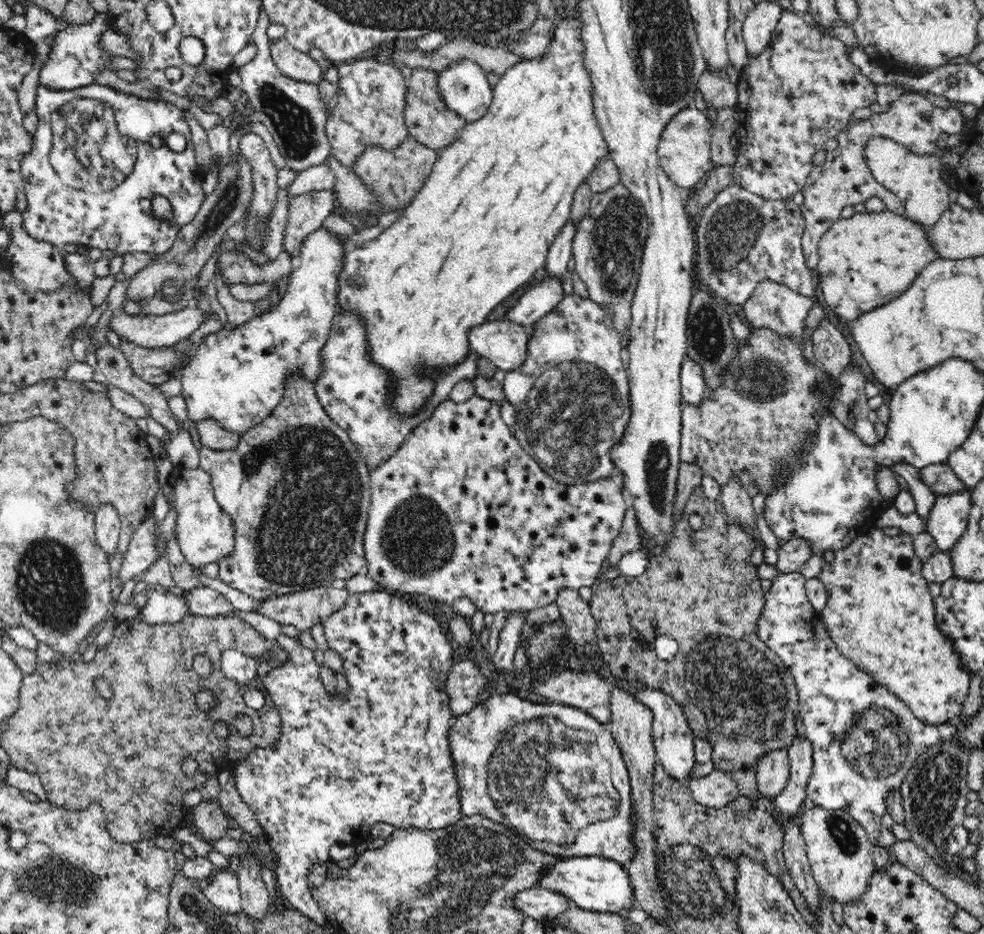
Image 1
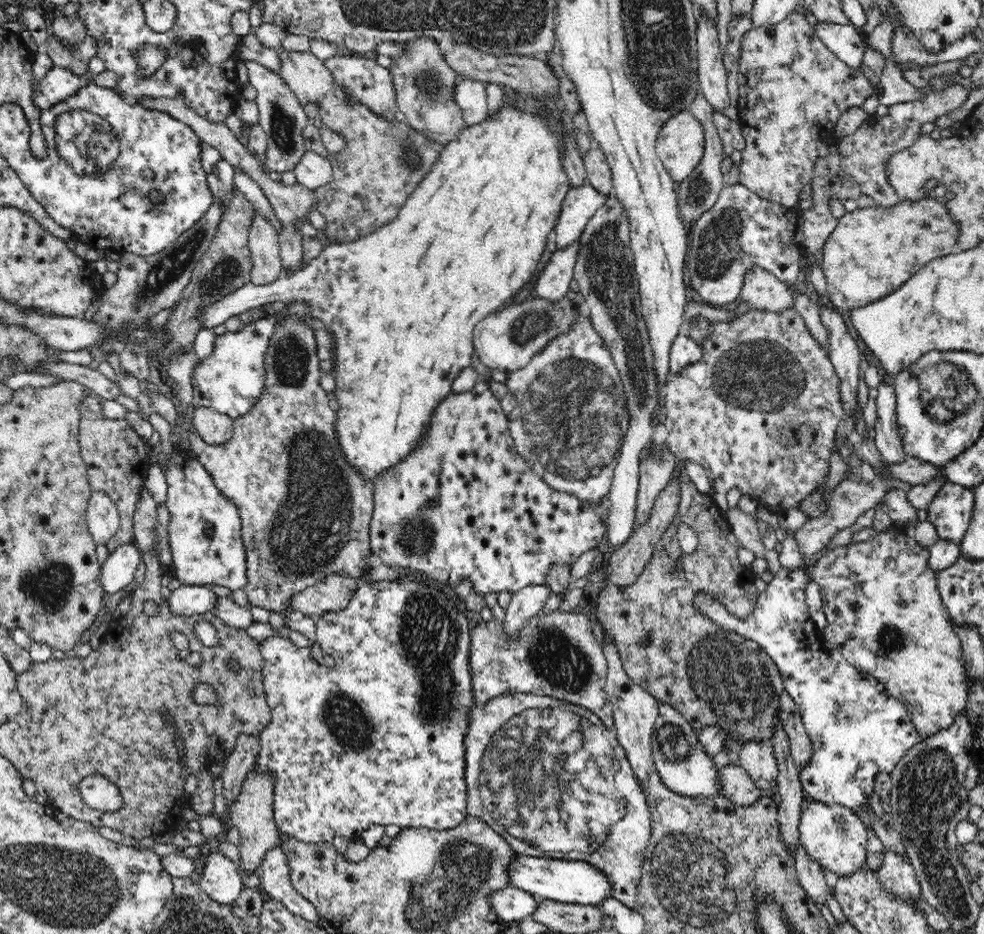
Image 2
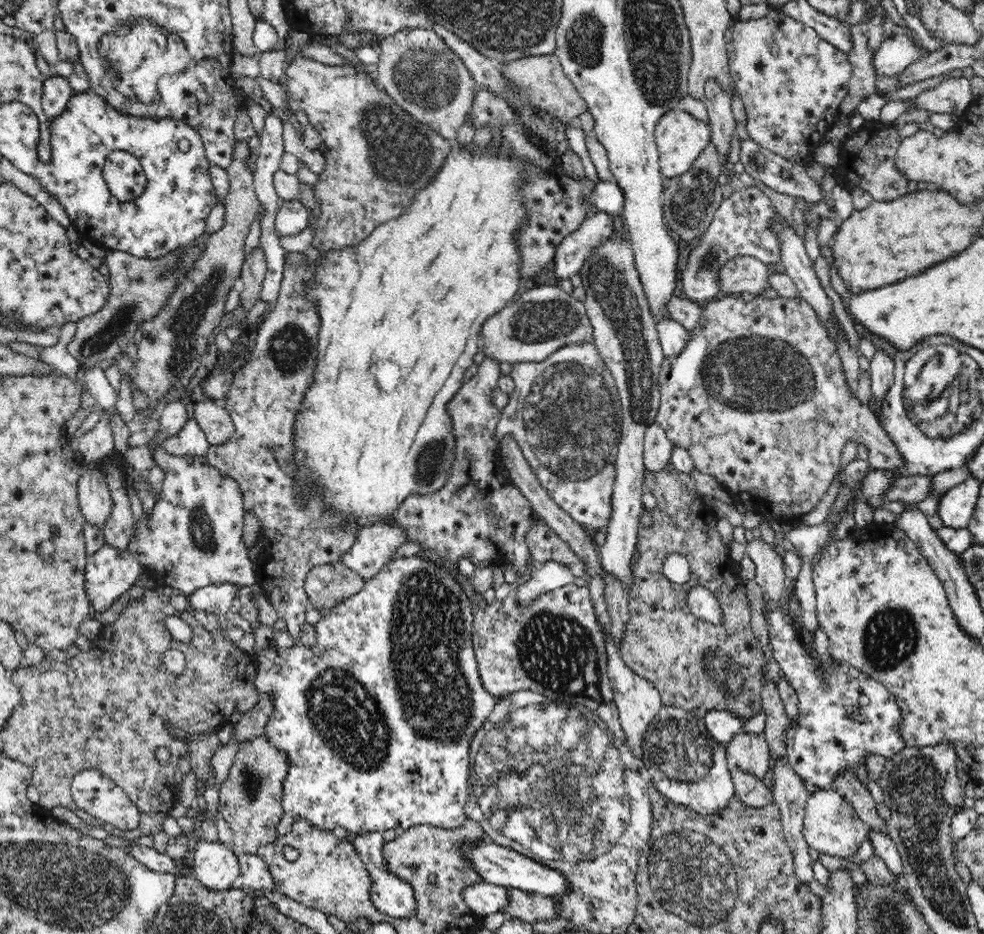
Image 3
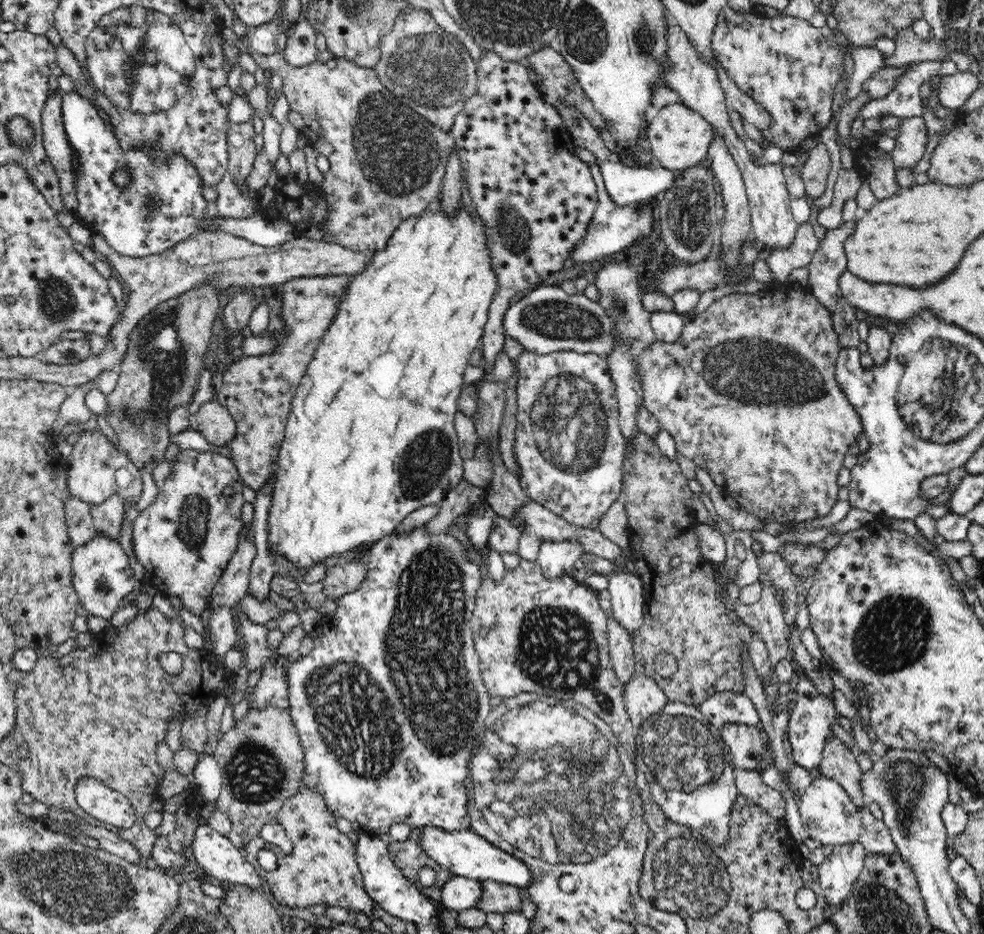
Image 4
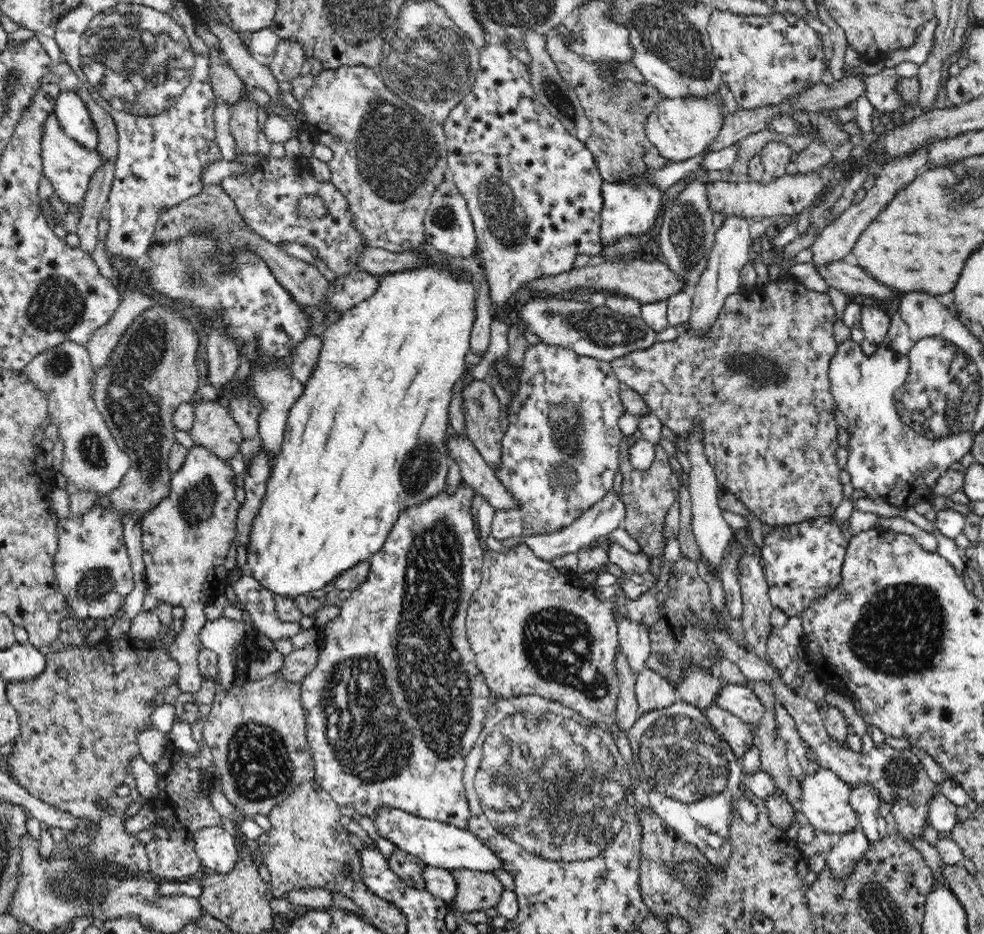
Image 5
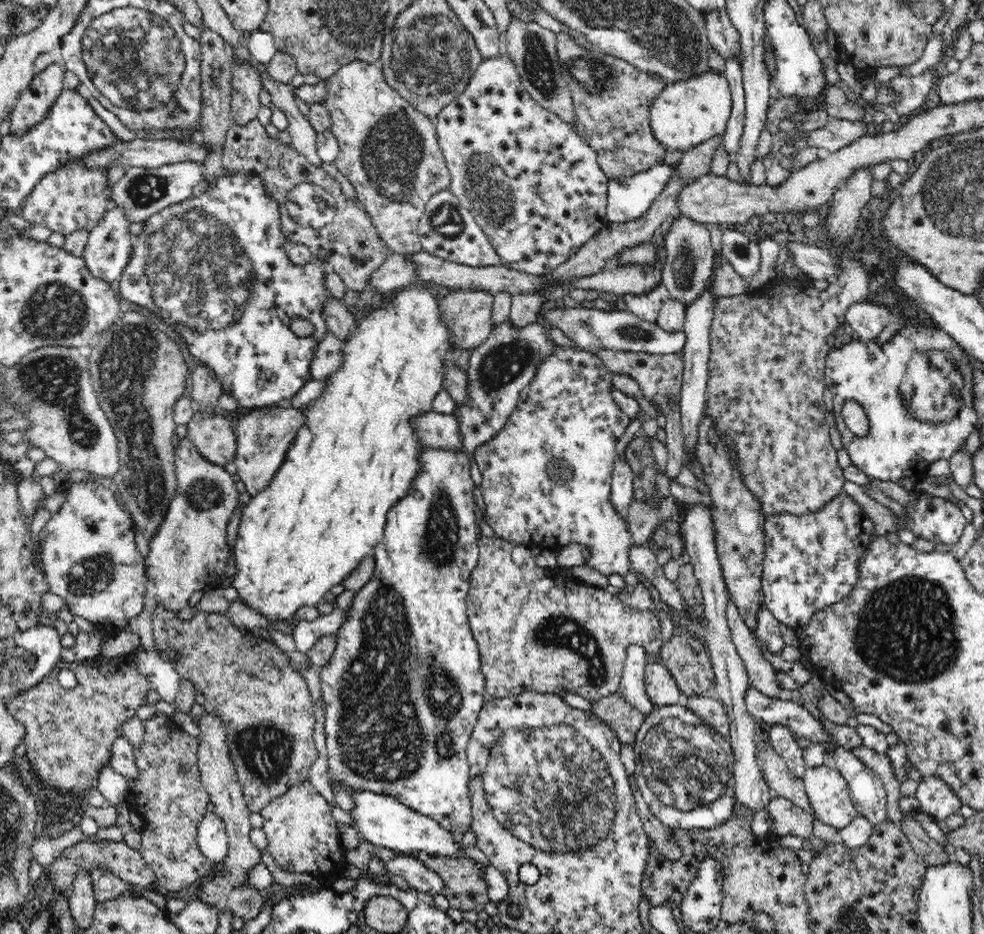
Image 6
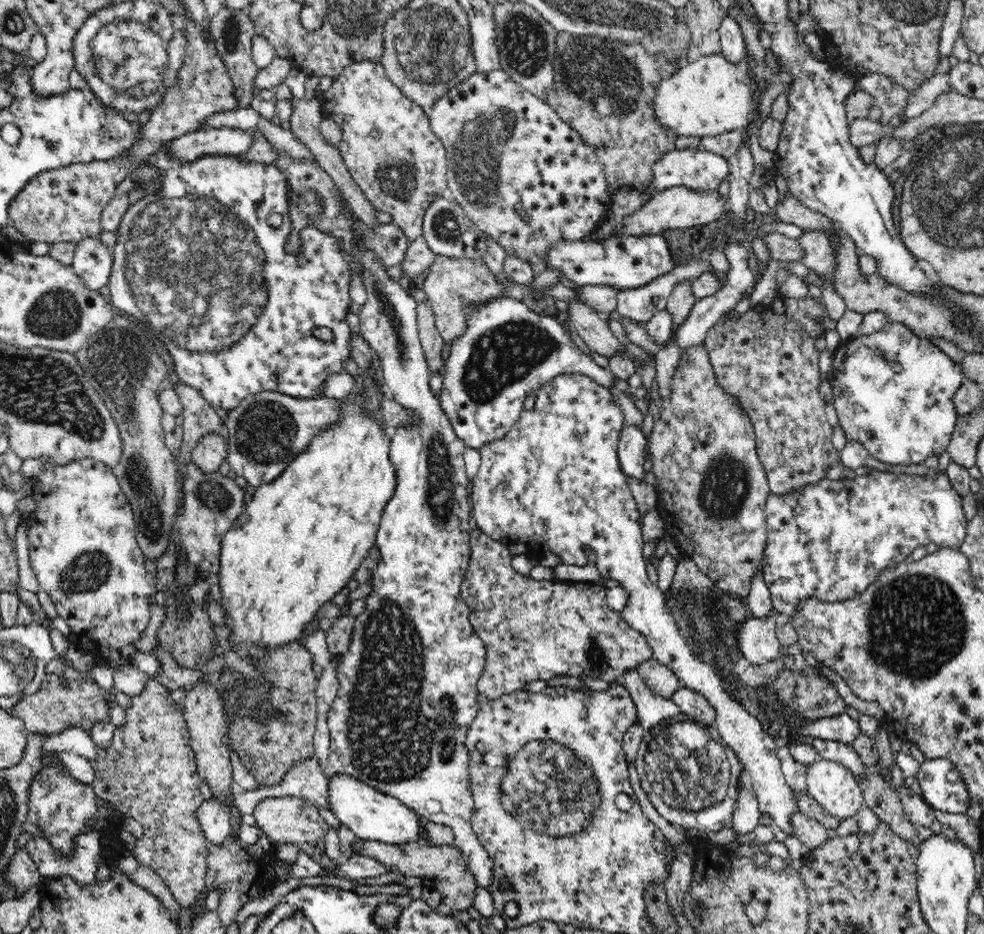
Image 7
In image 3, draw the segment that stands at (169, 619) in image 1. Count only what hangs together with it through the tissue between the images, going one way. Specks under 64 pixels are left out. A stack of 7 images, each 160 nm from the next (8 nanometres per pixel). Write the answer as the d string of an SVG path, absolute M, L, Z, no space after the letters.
M228 583L196 588L187 597L188 611L206 630L214 632L229 624L228 614L238 587Z

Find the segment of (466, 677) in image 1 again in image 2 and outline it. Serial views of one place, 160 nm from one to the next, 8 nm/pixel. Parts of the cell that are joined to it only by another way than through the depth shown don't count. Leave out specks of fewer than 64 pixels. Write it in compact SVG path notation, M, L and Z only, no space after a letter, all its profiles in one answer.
M556 611L546 614L546 616L540 613L530 619L519 635L511 641L502 631L500 620L480 622L472 627L468 654L474 702L482 704L506 693L538 694L584 706L597 714L606 726L612 727L614 726L613 708L605 689L608 665L602 647L594 636L590 618L584 612L571 614L570 612Z

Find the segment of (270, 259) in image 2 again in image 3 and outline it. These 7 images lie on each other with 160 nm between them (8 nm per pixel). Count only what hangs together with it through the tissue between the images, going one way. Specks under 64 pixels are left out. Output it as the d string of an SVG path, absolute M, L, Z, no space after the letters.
M259 244L248 253L241 270L241 279L244 282L244 291L241 293L241 304L251 309L260 299L260 291L264 277L268 272L264 249Z

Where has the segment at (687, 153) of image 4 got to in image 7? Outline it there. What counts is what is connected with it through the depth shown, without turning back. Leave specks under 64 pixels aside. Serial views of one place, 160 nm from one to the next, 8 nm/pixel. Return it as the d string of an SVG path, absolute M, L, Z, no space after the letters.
M722 54L697 55L694 62L679 68L672 77L660 82L654 98L654 113L661 126L670 130L676 137L702 139L706 136L718 136L726 132L744 130L751 121L755 120L757 113L755 102L753 102L754 92L751 65L746 57L738 66L735 66L723 58Z

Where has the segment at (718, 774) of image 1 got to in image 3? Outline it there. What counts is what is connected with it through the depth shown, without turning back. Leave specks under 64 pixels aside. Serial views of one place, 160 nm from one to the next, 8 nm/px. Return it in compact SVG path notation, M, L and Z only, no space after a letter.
M735 767L730 770L732 783L734 783L734 795L746 806L762 807L774 801L773 791L769 786L764 785L764 780Z

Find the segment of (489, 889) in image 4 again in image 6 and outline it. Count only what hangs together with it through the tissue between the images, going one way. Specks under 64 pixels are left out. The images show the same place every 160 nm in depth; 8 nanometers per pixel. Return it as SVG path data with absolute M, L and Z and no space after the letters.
M420 857L423 863L435 870L444 881L443 895L449 900L449 908L480 912L491 902L485 879L484 867L476 861L460 857Z

